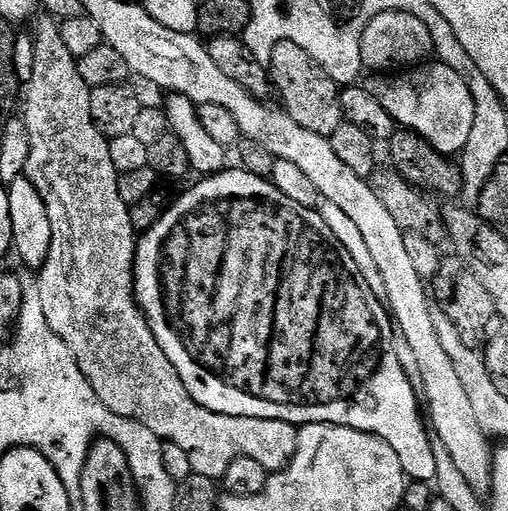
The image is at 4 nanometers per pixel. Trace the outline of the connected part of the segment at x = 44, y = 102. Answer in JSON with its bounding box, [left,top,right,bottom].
[22,16,297,480]

